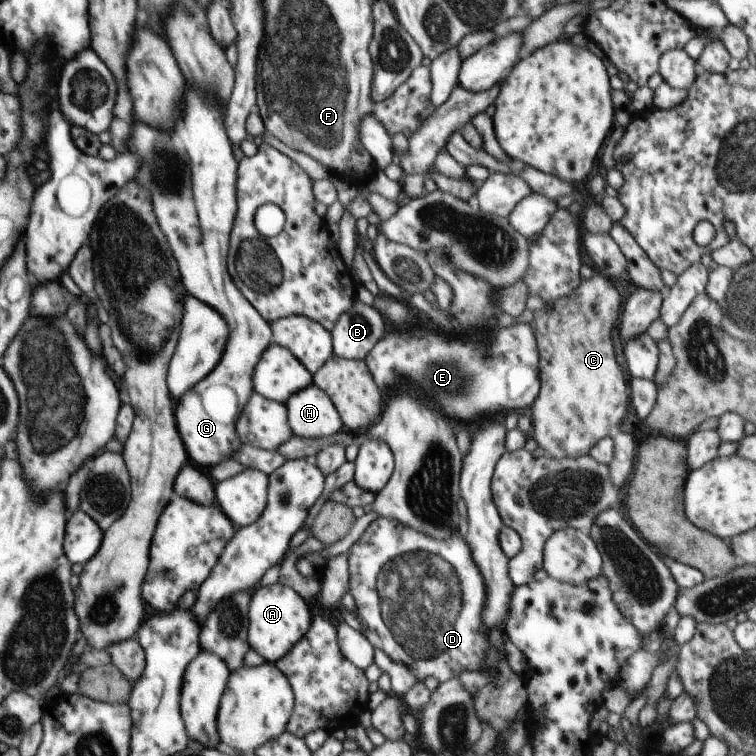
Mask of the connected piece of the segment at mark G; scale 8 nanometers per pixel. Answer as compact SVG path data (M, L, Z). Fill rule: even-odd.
M188 90L184 114L172 134L134 122L125 149L144 162L133 182L148 186L154 198L154 214L170 242L186 292L216 308L230 330L218 366L175 401L177 430L195 466L216 466L222 460L229 460L243 444L238 438L236 424L253 392L254 366L262 352L273 343L270 323L250 306L227 272L230 230L236 216L238 163L226 134L225 113L220 112L218 106L214 96L204 98Z

